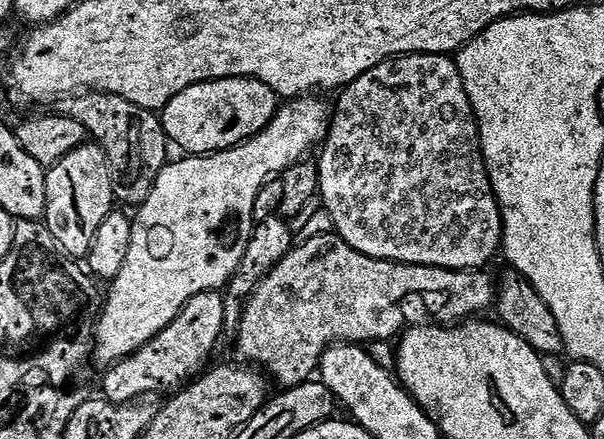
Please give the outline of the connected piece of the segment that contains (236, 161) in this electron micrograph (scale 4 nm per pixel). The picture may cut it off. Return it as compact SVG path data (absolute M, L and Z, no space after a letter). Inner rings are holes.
M300 97L294 101L288 102L286 105L280 106L275 112L273 121L259 135L254 135L252 139L248 139L246 143L240 143L239 146L231 148L230 151L216 151L213 155L197 155L194 157L179 157L176 161L168 162L163 171L157 177L157 181L153 185L153 189L149 193L149 197L142 200L139 212L133 215L133 241L129 245L129 257L125 257L125 265L121 268L121 273L117 273L115 279L110 280L109 287L111 292L106 292L105 302L99 313L99 325L97 328L97 342L93 352L94 362L103 363L102 365L110 365L119 363L125 357L129 357L134 351L140 351L146 343L153 341L153 337L157 337L157 333L161 333L161 329L165 329L176 317L182 313L184 307L194 295L200 295L206 291L218 291L226 288L231 280L235 277L235 271L241 265L241 261L245 257L245 249L251 240L251 234L255 231L255 214L253 213L253 205L257 201L257 193L261 193L261 189L267 180L272 177L282 176L283 172L293 163L299 162L308 154L310 147L318 148L323 140L327 137L327 128L331 122L332 112L329 107L322 103L319 97Z

